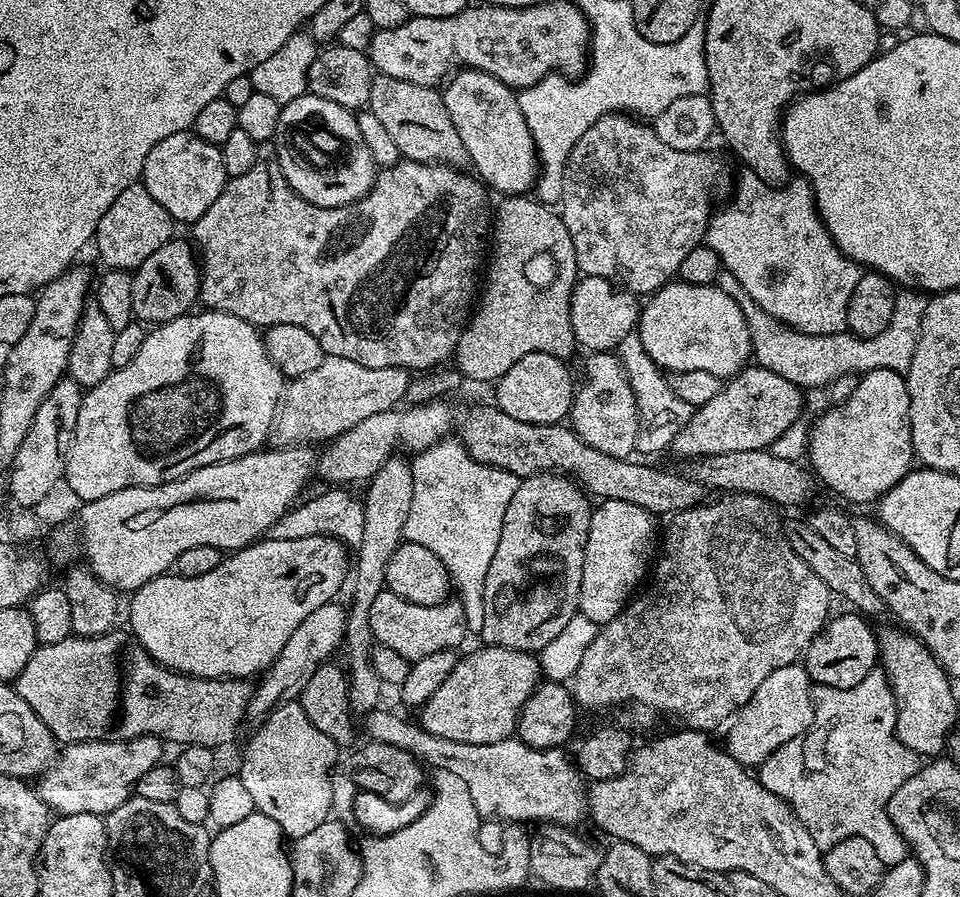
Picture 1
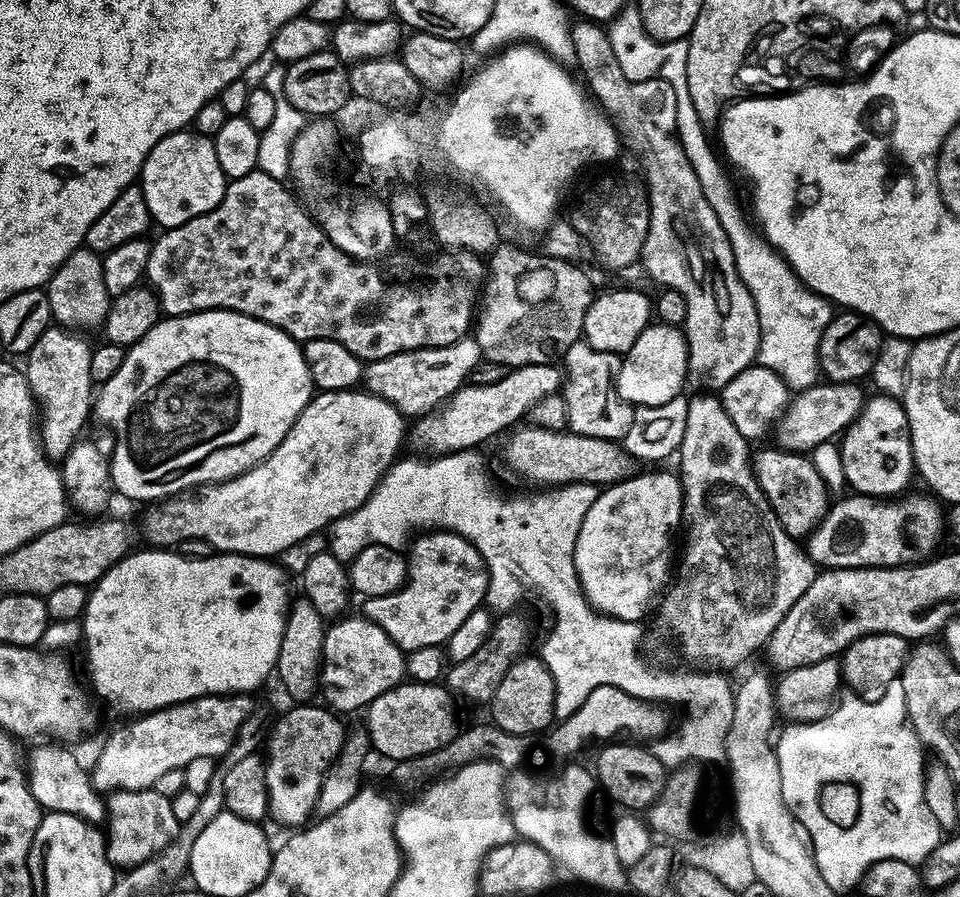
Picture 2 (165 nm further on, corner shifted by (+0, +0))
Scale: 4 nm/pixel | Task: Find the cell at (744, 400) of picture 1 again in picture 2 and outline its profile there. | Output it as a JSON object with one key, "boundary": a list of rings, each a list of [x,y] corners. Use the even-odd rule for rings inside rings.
{"boundary":[[[817,382],[811,388],[797,391],[789,399],[783,415],[774,424],[777,440],[775,443],[781,449],[804,454],[809,451],[807,448],[816,448],[819,444],[824,444],[831,436],[839,437],[844,429],[852,425],[852,421],[864,407],[866,393],[860,387],[856,382]]]}

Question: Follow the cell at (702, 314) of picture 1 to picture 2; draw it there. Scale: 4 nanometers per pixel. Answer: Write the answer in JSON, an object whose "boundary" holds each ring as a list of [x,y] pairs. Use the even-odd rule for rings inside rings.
{"boundary":[[[652,322],[646,330],[642,330],[642,334],[638,334],[638,342],[634,342],[621,359],[616,388],[626,403],[653,408],[681,395],[685,391],[684,380],[688,379],[688,342],[683,331],[674,324]]]}

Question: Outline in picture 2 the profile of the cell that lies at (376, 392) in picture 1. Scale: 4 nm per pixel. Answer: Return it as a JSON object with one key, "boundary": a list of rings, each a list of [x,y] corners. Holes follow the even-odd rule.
{"boundary":[[[465,338],[454,342],[450,346],[438,346],[437,348],[416,348],[412,352],[399,352],[390,358],[373,360],[363,369],[362,380],[367,391],[372,395],[390,402],[400,415],[405,418],[419,418],[434,408],[439,408],[449,396],[452,396],[465,387],[468,375],[476,368],[476,363],[481,363],[480,347],[475,338]]]}

